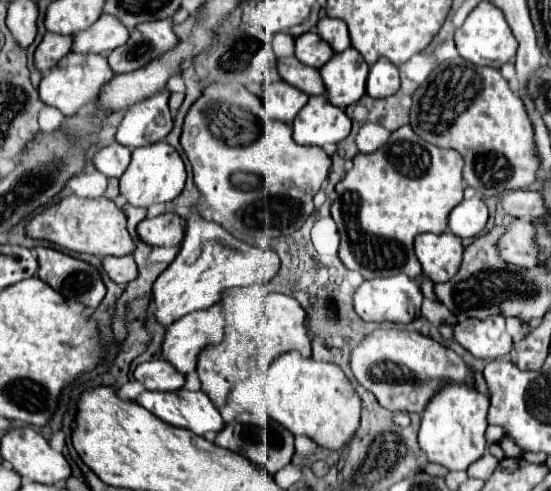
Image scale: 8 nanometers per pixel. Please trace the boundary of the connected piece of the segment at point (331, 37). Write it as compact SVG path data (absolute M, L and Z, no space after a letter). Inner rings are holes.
M325 17L323 21L317 23L317 33L321 39L325 39L335 53L341 53L351 47L351 39L347 33L347 25L341 19L329 19Z

